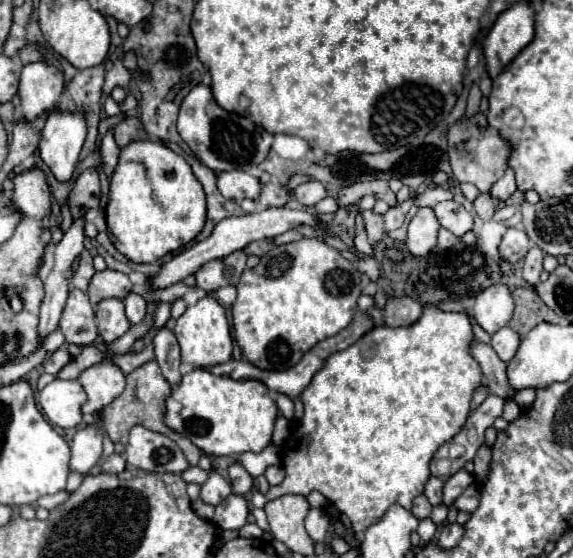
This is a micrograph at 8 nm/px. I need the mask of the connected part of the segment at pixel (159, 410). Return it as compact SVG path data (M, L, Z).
M149 361L141 367L137 367L133 373L127 375L127 387L123 391L123 395L119 395L119 399L115 399L113 403L109 403L103 411L101 411L101 417L103 417L103 425L105 425L105 433L107 437L113 441L113 443L123 443L127 445L127 437L129 437L129 431L131 427L135 425L143 425L151 431L159 431L161 435L167 435L169 439L173 439L181 451L185 453L185 459L191 463L191 465L197 465L199 461L199 455L201 451L183 435L171 431L169 427L165 427L163 423L163 411L165 411L165 399L167 395L171 395L171 385L167 383L167 379L163 379L161 371L159 371L159 365L155 361Z

